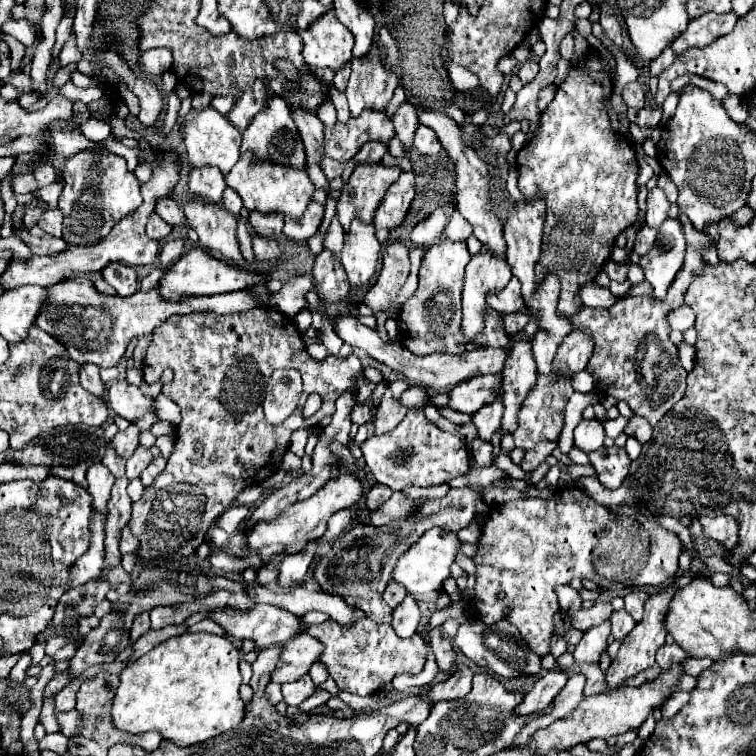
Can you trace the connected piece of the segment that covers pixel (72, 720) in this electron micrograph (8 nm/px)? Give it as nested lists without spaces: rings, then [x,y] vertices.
[[[68,711],[68,713],[62,713],[62,715],[58,715],[56,717],[58,719],[58,723],[60,723],[60,727],[62,727],[62,733],[66,735],[66,737],[75,736],[79,727],[82,727],[82,715],[78,715],[78,711]]]

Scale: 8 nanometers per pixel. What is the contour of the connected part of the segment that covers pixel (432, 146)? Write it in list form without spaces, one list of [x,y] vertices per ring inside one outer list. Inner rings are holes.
[[[418,123],[416,127],[416,135],[414,135],[414,147],[422,153],[422,155],[436,155],[440,151],[440,141],[434,135],[434,131],[430,131],[430,127]]]

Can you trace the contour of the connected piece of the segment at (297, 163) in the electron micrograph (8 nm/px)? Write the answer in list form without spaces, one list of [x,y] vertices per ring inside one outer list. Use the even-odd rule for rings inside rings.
[[[270,97],[268,109],[258,113],[252,119],[250,127],[244,131],[244,139],[240,145],[240,153],[248,153],[248,151],[250,151],[254,163],[272,161],[272,163],[278,163],[284,167],[294,167],[294,169],[306,167],[306,151],[302,147],[302,139],[298,135],[298,129],[294,127],[294,119],[292,119],[290,109],[284,99]]]

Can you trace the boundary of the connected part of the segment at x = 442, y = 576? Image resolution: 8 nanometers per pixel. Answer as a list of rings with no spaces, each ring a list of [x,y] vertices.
[[[438,527],[428,529],[396,563],[392,579],[402,583],[408,593],[414,597],[428,597],[442,589],[442,583],[450,577],[450,567],[456,563],[456,555],[462,547],[458,533],[454,531],[438,531]]]

